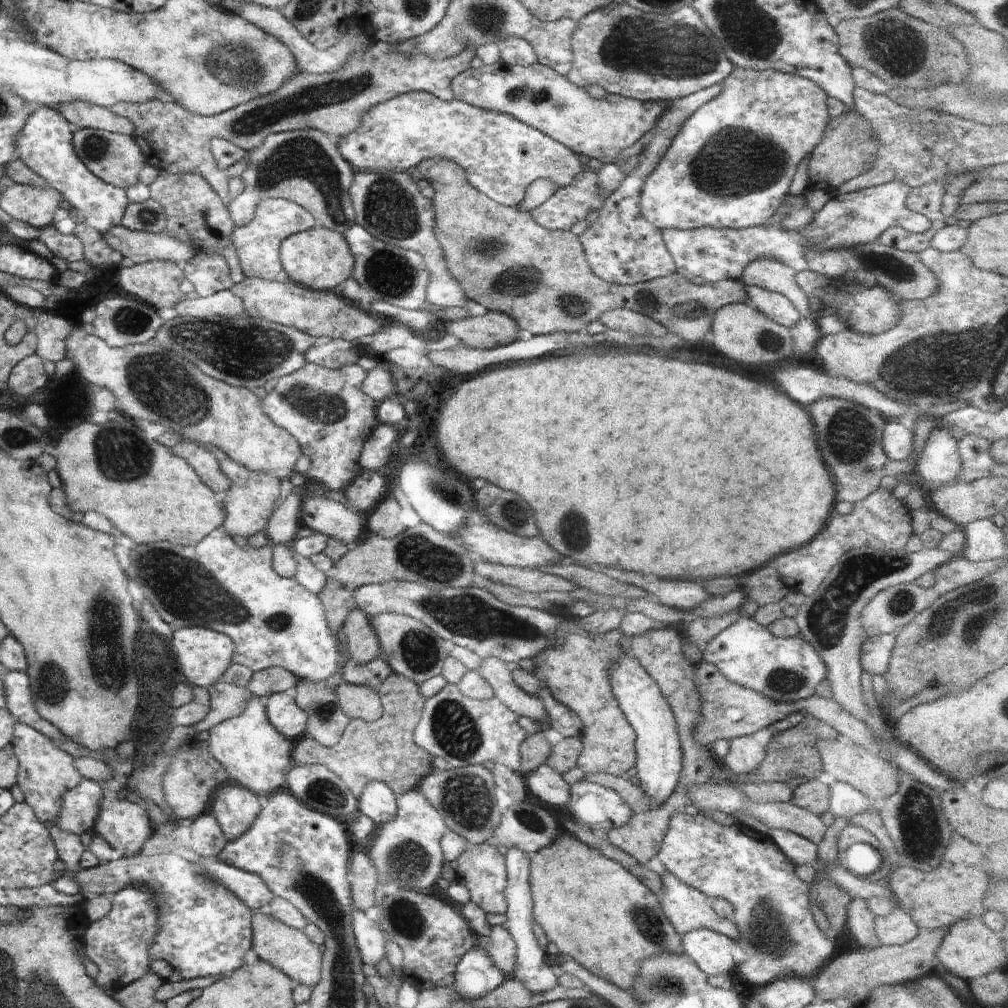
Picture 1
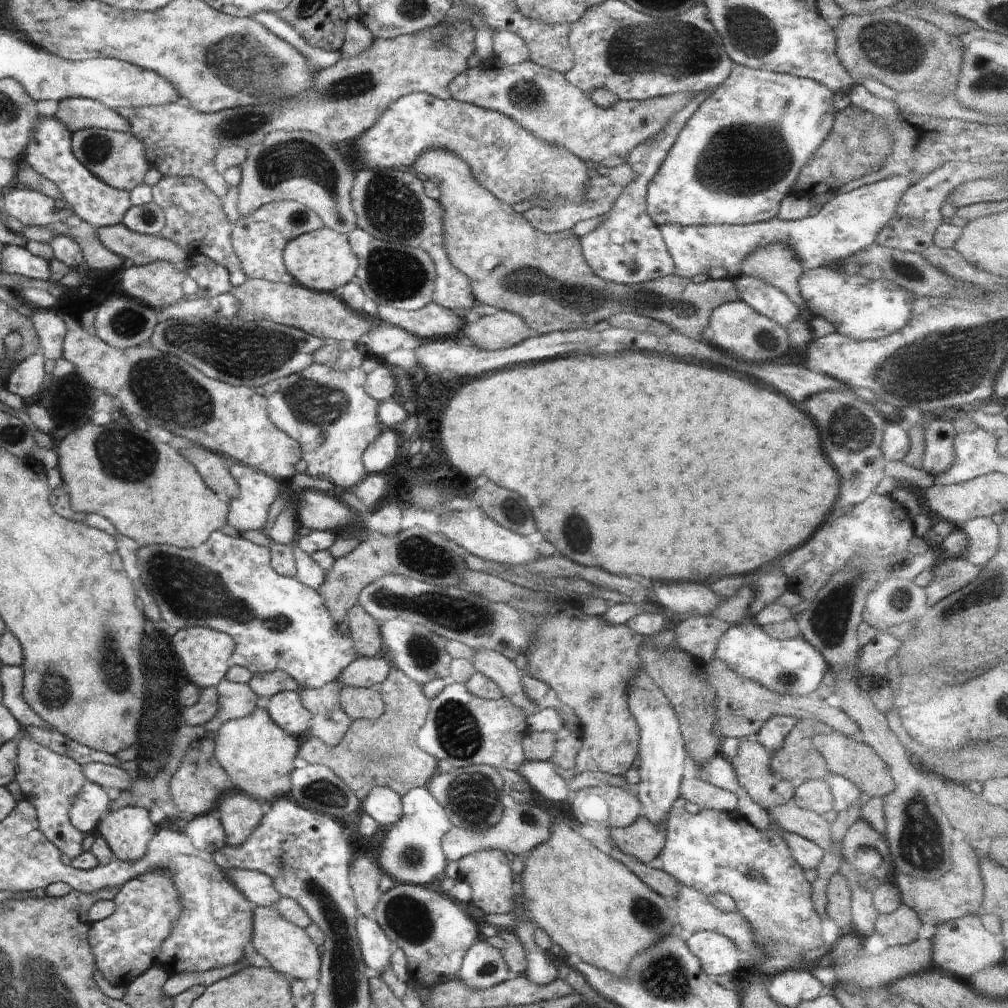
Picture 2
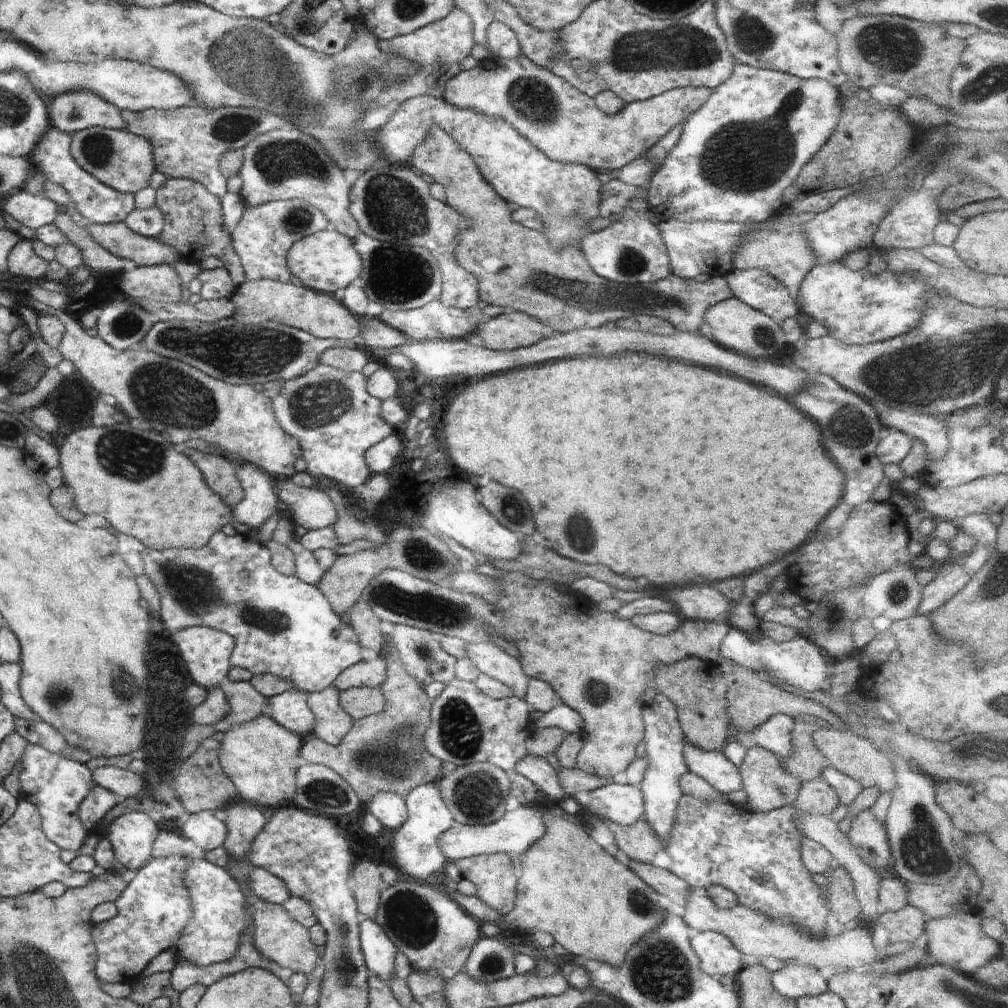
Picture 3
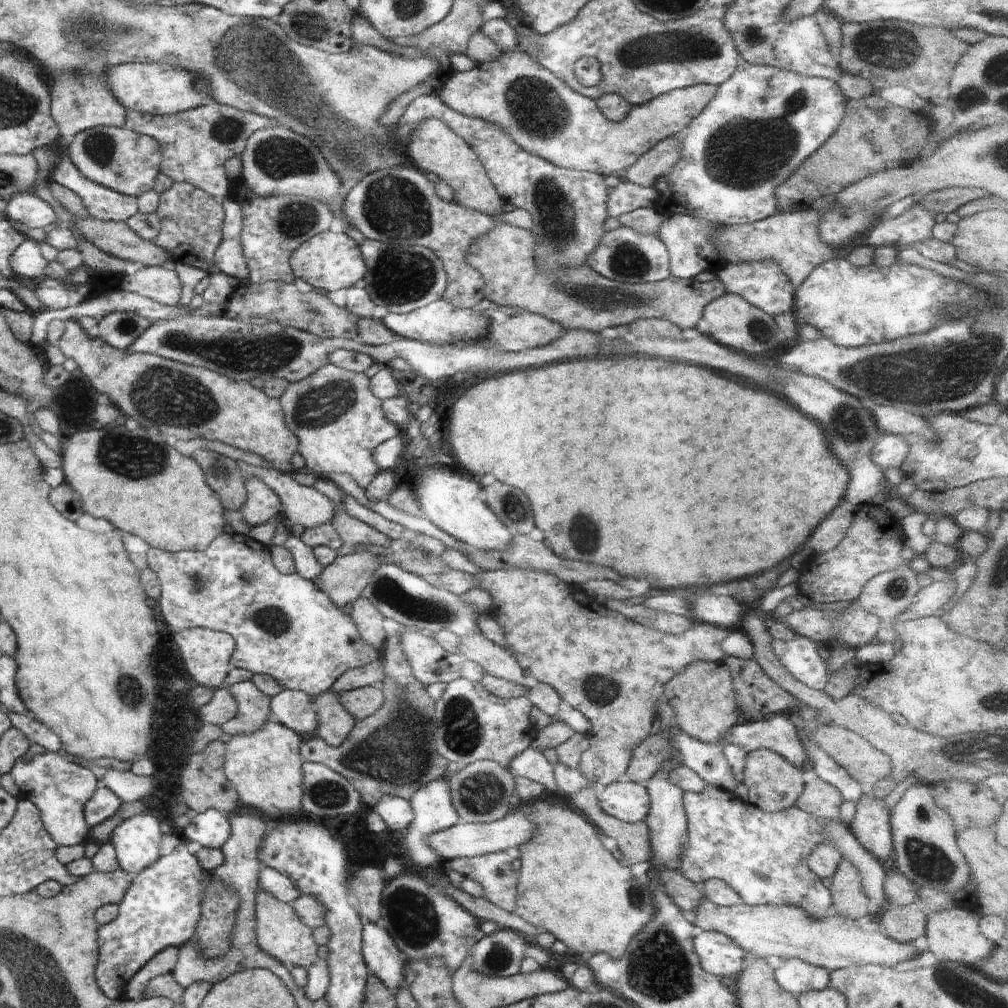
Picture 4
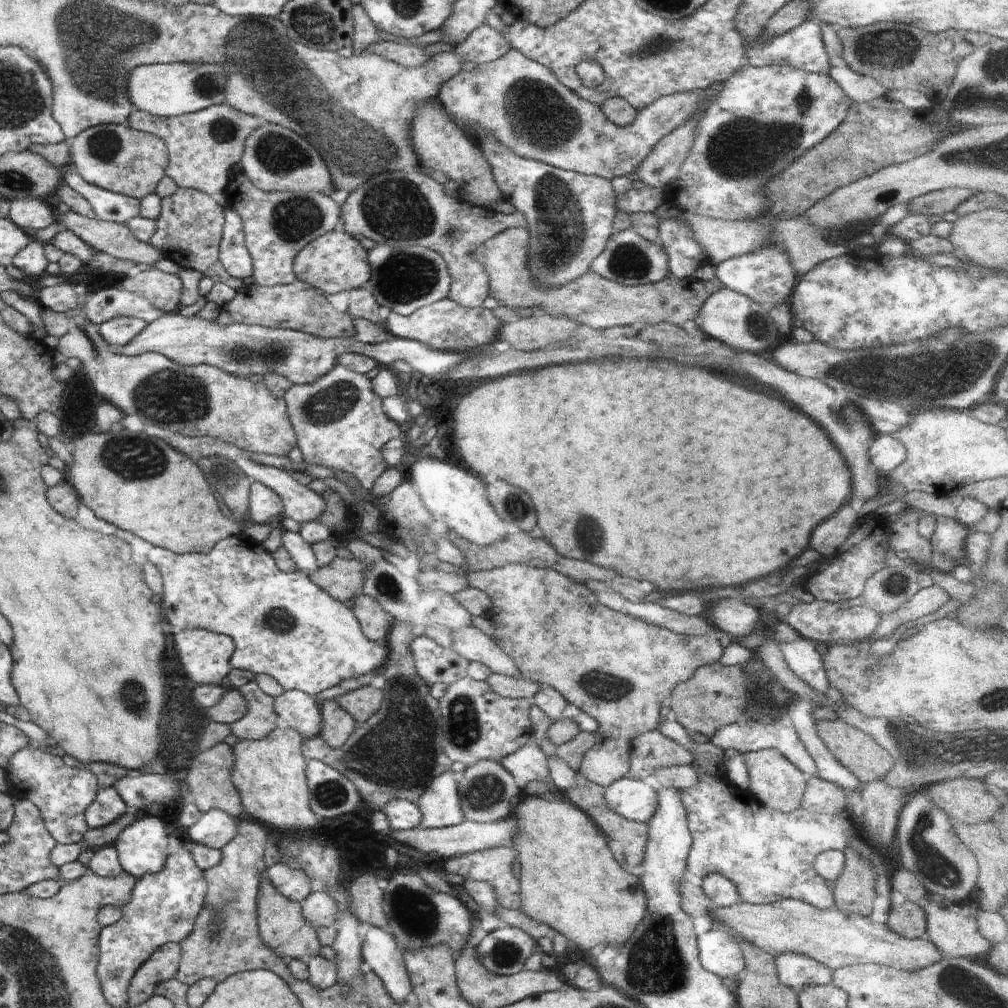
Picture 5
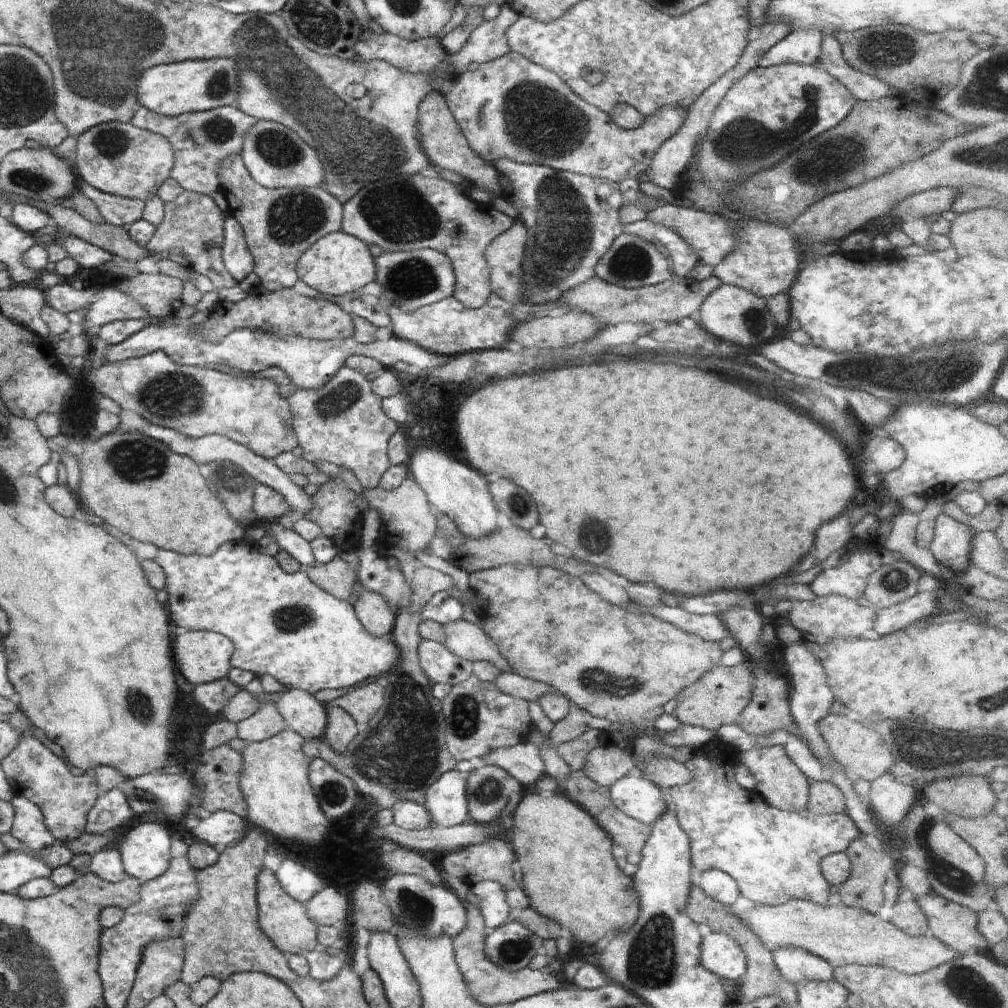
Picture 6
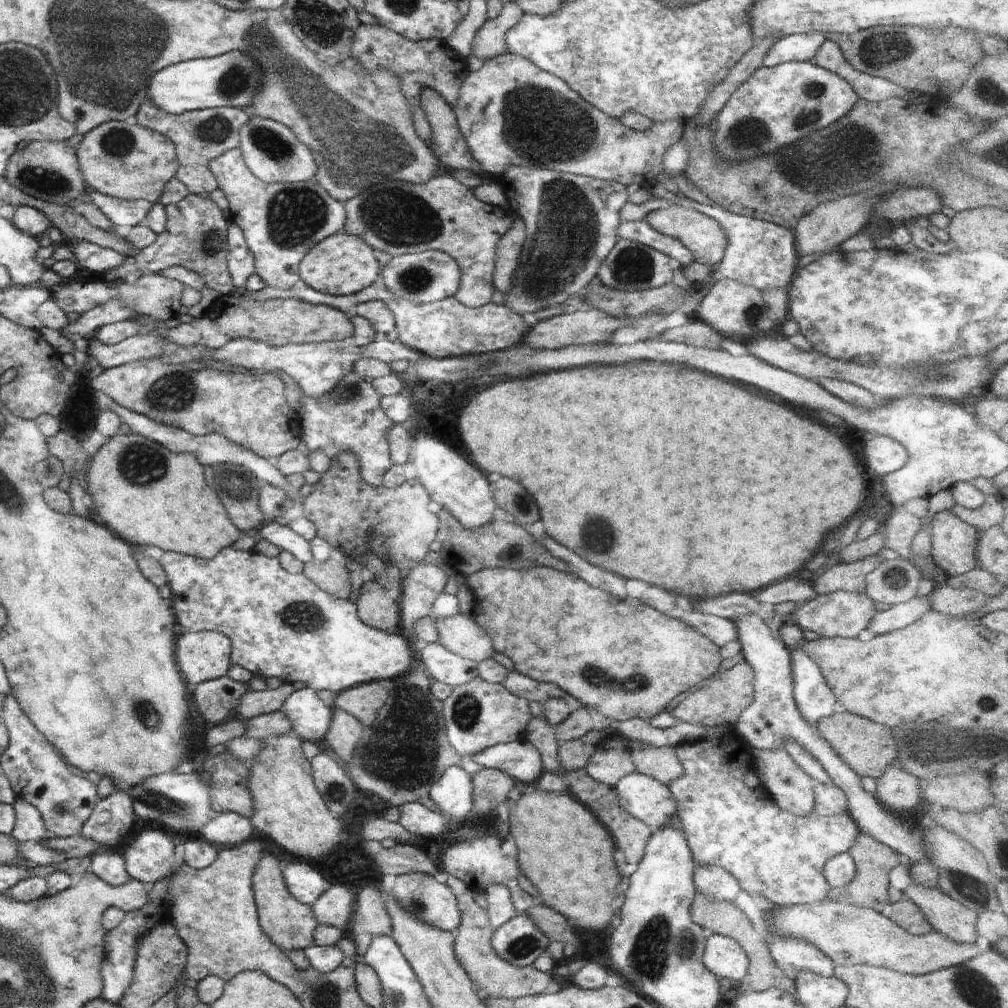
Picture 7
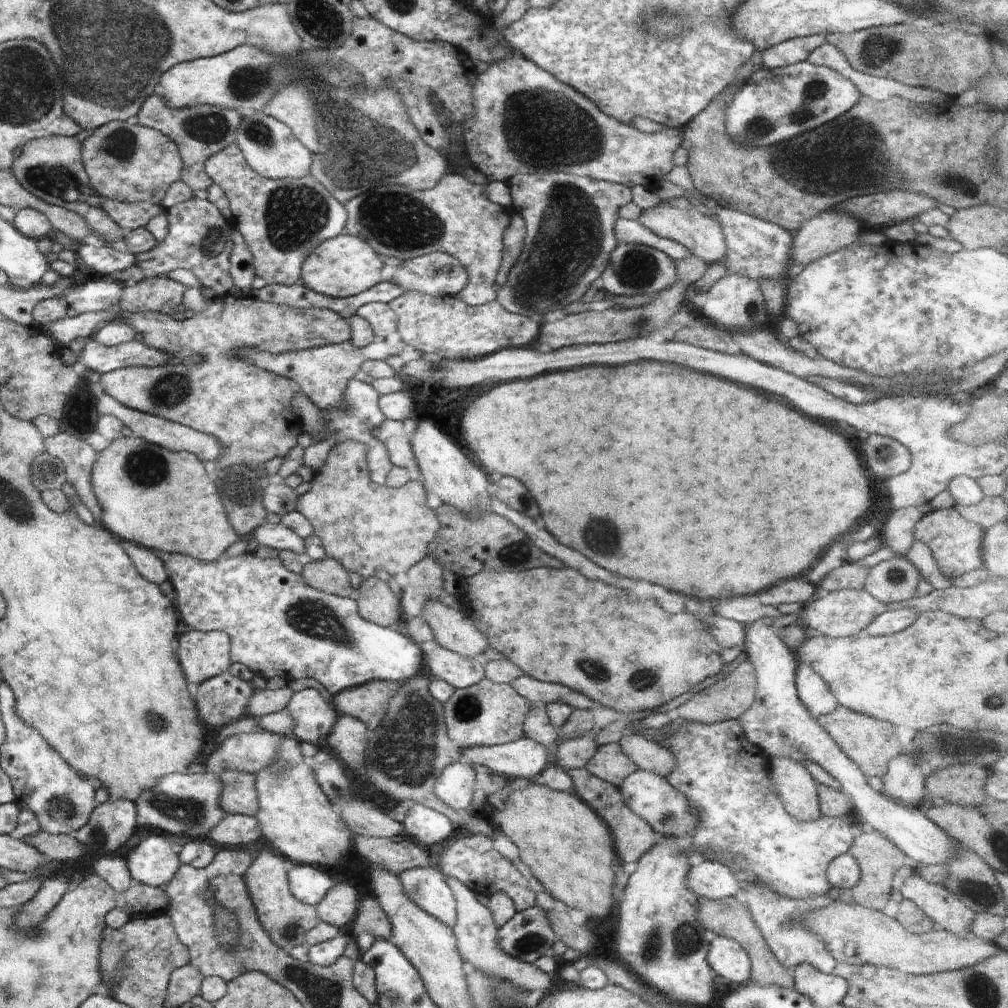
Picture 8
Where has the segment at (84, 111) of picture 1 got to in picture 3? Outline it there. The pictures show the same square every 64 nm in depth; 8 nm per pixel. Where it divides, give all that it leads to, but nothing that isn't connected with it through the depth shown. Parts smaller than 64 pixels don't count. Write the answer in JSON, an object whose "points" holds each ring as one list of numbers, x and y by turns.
{"points":[[78,90,78,92,66,92,49,100,52,110,48,112,48,117,52,120,51,125,57,127,60,132,73,135,79,130,90,127,104,127,123,130,125,129,125,120,120,110,106,102,102,96,92,94,90,90]]}

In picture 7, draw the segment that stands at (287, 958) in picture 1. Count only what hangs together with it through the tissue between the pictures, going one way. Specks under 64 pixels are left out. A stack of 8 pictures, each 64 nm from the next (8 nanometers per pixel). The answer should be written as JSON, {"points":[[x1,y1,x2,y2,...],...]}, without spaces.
{"points":[[265,855,261,859,252,878,252,887,259,917,261,930,270,938,270,941,281,951,304,951,315,945,314,932,319,926,314,919,311,906,300,903,286,889,281,870,285,863,280,862,272,855]]}

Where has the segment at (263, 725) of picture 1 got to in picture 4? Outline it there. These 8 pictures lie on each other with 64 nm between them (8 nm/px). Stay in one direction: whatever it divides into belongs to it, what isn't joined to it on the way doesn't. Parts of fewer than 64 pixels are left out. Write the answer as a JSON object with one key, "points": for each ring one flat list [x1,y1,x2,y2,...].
{"points":[[272,719,256,734,232,736,226,745,224,774,234,786,242,807,263,815,273,823,290,818,304,818,300,812,302,798,302,763,300,747,304,737]]}

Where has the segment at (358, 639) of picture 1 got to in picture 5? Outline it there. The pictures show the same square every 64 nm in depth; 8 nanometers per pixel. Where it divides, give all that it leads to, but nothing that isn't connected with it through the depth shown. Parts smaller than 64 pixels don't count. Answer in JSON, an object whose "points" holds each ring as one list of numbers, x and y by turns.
{"points":[[360,592,355,597,352,612,365,638,374,643,384,644,387,642,391,628,388,623,390,616,386,615,373,599]]}

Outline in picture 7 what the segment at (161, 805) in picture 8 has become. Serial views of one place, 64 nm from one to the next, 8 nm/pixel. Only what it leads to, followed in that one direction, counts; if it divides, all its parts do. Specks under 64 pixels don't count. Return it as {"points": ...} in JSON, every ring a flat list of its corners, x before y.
{"points":[[174,771,144,778,138,786,126,790,132,800,132,809,136,817,149,824,156,822,162,828,178,830,193,837,194,833,213,819,216,812,211,808,212,785,210,781,202,781,200,775,178,774]]}

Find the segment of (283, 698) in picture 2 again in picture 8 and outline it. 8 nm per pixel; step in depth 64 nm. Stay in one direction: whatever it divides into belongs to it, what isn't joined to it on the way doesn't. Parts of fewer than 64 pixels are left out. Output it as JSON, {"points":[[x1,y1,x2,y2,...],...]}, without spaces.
{"points":[[312,688,293,692,286,707,295,723,292,737,301,743,324,746,338,718,334,705,327,703]]}

